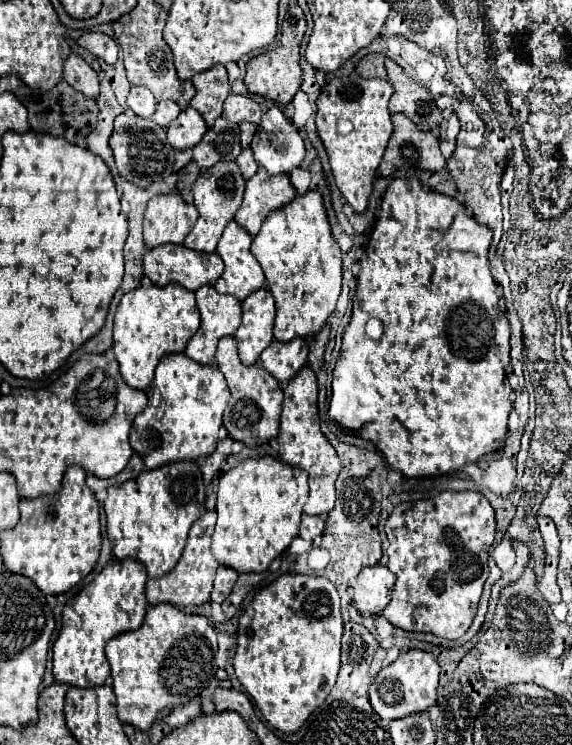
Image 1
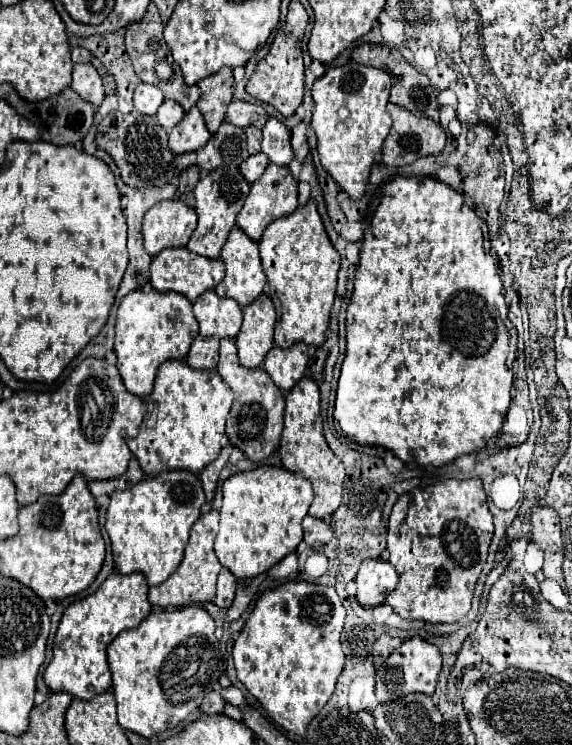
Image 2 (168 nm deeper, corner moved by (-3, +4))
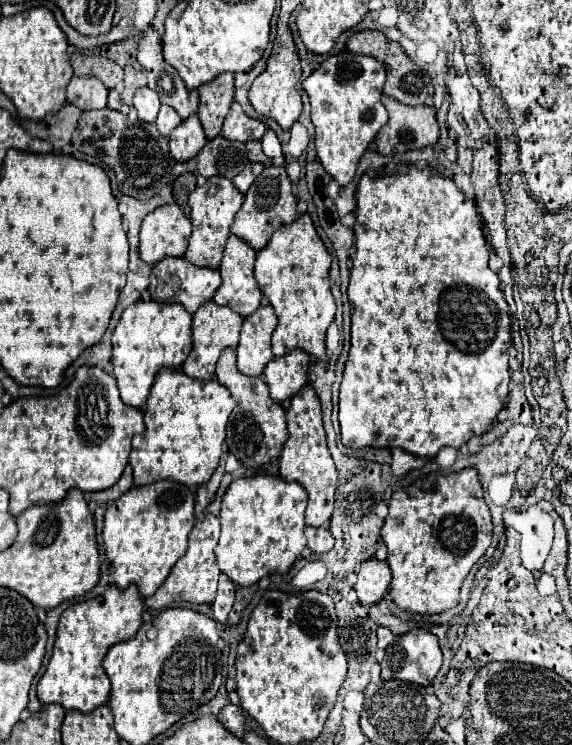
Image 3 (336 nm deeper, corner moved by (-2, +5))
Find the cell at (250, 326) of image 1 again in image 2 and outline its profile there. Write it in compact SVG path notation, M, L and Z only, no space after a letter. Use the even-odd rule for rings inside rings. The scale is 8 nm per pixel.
M267 294L243 308L243 326L235 338L239 362L245 368L259 368L267 350L273 348L275 306Z

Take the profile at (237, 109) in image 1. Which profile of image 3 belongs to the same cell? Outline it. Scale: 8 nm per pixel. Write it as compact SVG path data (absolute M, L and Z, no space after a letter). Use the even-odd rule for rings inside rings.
M230 109L224 121L224 127L222 127L222 135L226 139L242 141L242 143L248 143L254 139L260 141L264 131L266 131L266 125L260 119L252 119L240 109Z

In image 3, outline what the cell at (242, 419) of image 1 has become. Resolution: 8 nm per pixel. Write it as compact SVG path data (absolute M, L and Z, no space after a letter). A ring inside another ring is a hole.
M226 349L216 365L216 379L220 385L224 385L230 395L236 401L236 409L232 411L232 417L228 421L226 429L226 445L228 451L244 465L244 467L262 467L270 463L272 459L278 459L282 453L282 447L288 439L286 429L286 413L280 403L274 403L270 399L268 387L262 377L248 377L242 375L236 367L236 353L234 349Z

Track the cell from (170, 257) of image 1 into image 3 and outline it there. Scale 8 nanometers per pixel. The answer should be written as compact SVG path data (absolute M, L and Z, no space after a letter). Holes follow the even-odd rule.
M168 257L152 267L150 293L152 293L152 301L156 301L156 303L180 303L186 307L188 313L194 315L200 305L212 301L220 283L222 283L222 279L220 279L218 271L196 267L196 265L192 267L192 263L186 261L184 257Z

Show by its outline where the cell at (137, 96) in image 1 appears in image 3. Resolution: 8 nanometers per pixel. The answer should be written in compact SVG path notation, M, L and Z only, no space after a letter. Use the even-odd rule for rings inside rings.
M144 87L144 89L138 89L136 95L134 95L134 109L138 111L138 119L144 121L144 123L152 123L158 115L158 109L160 109L160 99L158 99L158 93Z

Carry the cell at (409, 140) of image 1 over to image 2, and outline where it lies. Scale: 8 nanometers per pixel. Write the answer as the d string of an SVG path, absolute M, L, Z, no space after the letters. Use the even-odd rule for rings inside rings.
M389 104L387 110L393 118L393 126L391 126L391 132L383 144L383 164L385 166L405 166L405 164L415 162L417 158L437 156L443 152L447 136L437 122L433 122L429 118L417 118L409 110L405 110L397 104Z

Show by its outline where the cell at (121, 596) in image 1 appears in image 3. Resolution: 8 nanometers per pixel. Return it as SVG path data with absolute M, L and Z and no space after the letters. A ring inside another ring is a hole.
M110 585L104 595L68 607L58 623L54 655L46 673L38 681L38 699L44 705L58 703L66 711L92 713L108 701L110 681L102 669L102 659L108 649L120 641L128 641L142 625L142 599L136 587L120 591Z

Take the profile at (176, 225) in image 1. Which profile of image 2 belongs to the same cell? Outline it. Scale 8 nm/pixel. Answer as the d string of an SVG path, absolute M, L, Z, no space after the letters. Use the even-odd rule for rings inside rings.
M163 200L145 212L145 250L155 256L163 248L185 246L197 226L197 214L181 200Z

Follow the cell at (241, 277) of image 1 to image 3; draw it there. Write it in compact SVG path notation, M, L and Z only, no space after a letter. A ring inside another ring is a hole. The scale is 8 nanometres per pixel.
M230 235L220 265L222 285L214 295L216 305L228 305L242 317L252 315L260 307L262 293L254 281L254 261L256 251Z

